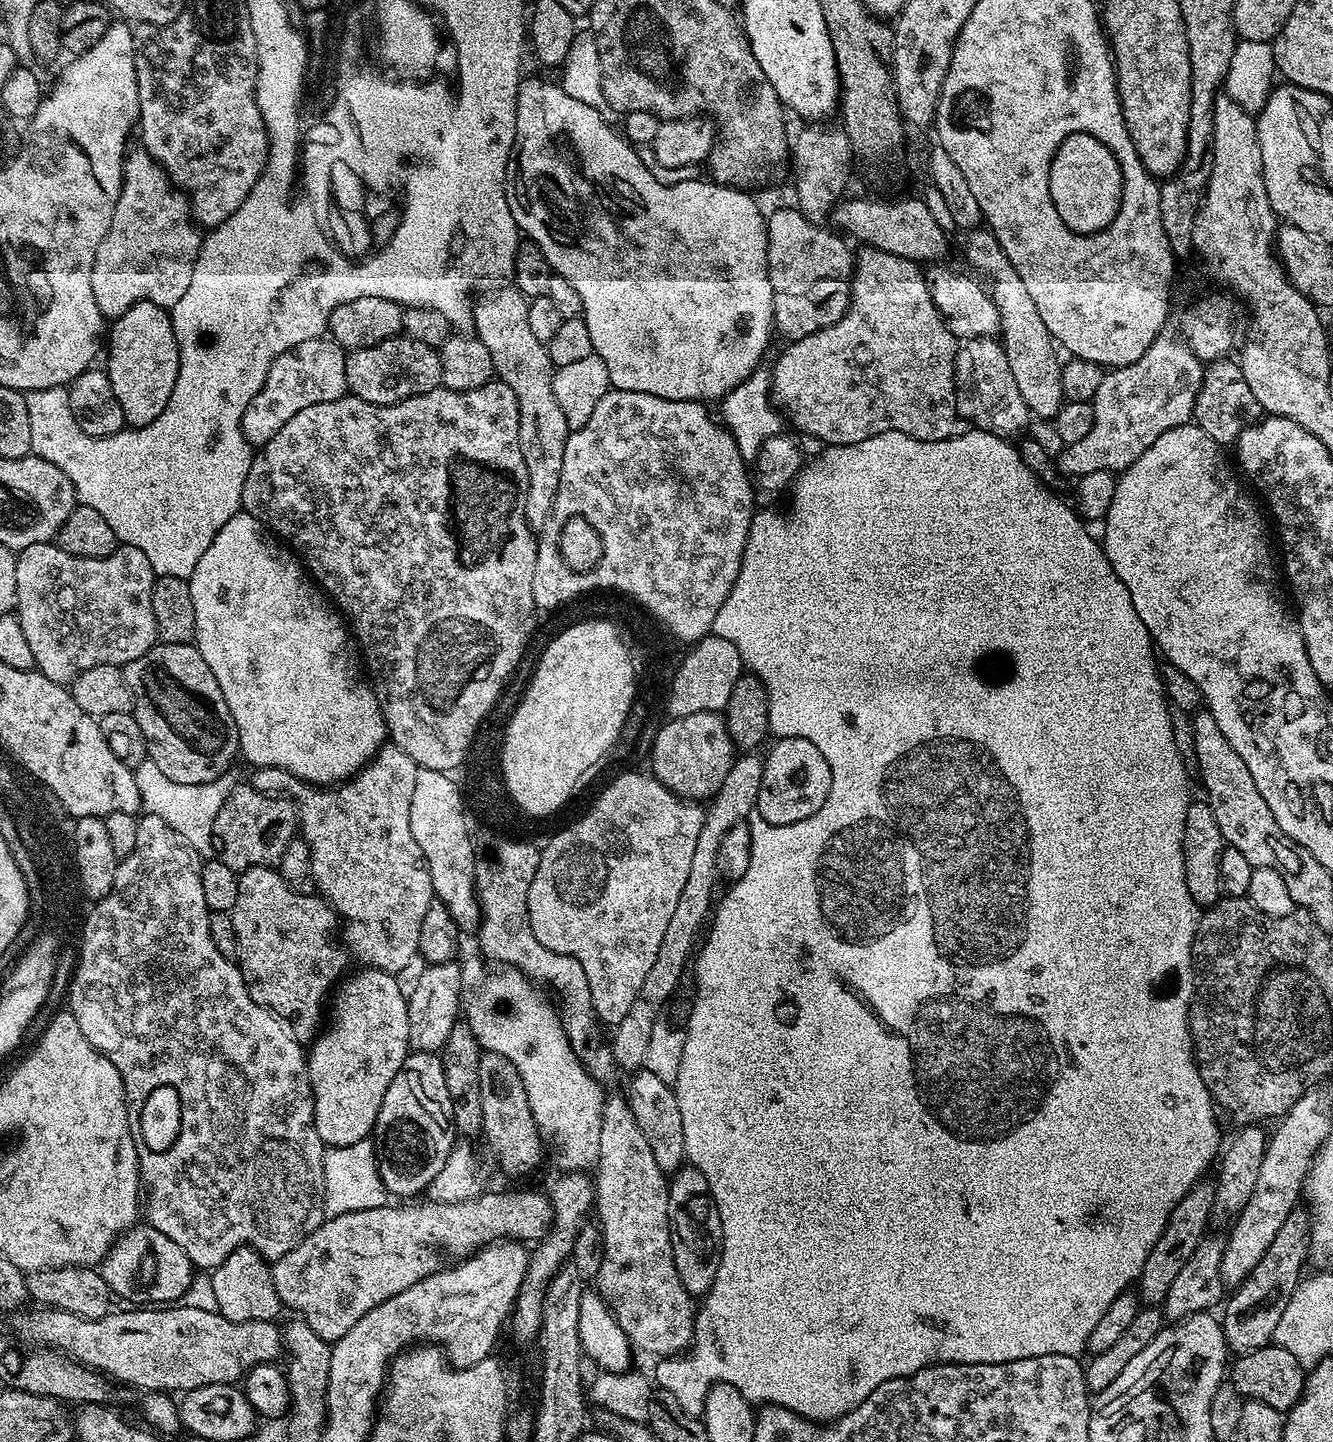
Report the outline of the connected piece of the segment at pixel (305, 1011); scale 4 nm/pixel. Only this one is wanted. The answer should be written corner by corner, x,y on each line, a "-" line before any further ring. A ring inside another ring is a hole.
265,866
263,868
248,868
246,871
239,873
239,880
237,882
237,897
234,901
234,906
230,911
232,921
234,922
234,934
236,935
236,950
238,953
238,967
244,984
248,988
250,998
258,1006
270,1009
273,1014
278,1017
286,1025
292,1037
301,1042
308,1042
317,1035
320,1024
320,1011
325,1011
326,1001
330,996
330,989
345,975
348,960
350,956
347,951
339,943
332,941
332,931
337,931
338,917
336,911
333,910
332,905
327,900
321,898
316,894
305,894
296,892
281,878
279,871
275,867

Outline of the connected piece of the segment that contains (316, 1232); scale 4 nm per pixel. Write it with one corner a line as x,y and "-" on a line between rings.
488,1192
458,1204
408,1202
405,1208
371,1208
361,1212
347,1212
341,1216
327,1217
302,1242
286,1254
279,1256
271,1265
274,1290
281,1305
288,1308
299,1319
305,1320
323,1340
335,1342
358,1322
374,1306
382,1306
386,1298
394,1298
406,1286
414,1286
430,1271
428,1248
436,1244
439,1232
460,1231
460,1248
464,1254
471,1254
498,1240
515,1238
521,1242
539,1242
552,1223
552,1208
549,1197
540,1192

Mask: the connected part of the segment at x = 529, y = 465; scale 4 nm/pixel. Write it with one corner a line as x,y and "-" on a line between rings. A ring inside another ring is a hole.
514,286
497,288
500,288
497,292
488,292
481,300
475,301
472,310
474,335
484,343
486,350
490,350
493,373
514,390
514,398
518,400
518,442
522,446
528,475
524,513
529,525
540,530
554,506
562,454
566,450
570,429
566,414
562,414
562,406
558,406
558,398
554,398
554,365
545,341
534,338
530,331
528,300

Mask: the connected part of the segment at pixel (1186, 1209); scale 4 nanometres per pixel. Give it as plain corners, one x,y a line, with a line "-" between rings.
1201,1182
1178,1202
1171,1216
1168,1217
1166,1230
1162,1232
1162,1238
1154,1242
1154,1250
1150,1250
1150,1258
1146,1258
1146,1266
1142,1266
1138,1281
1138,1295
1145,1305
1163,1305
1174,1278
1186,1266
1186,1262
1198,1250
1201,1240
1205,1239
1206,1231
1212,1218
1212,1204
1216,1200
1216,1190
1211,1183

